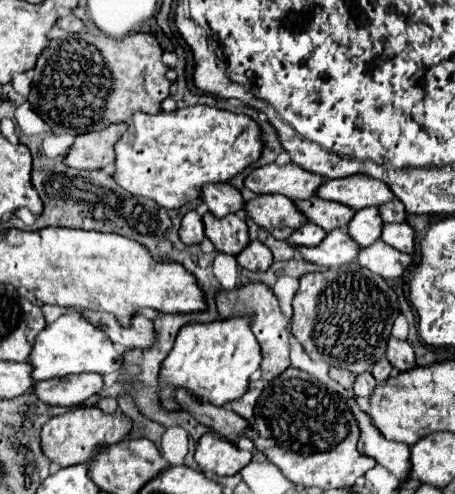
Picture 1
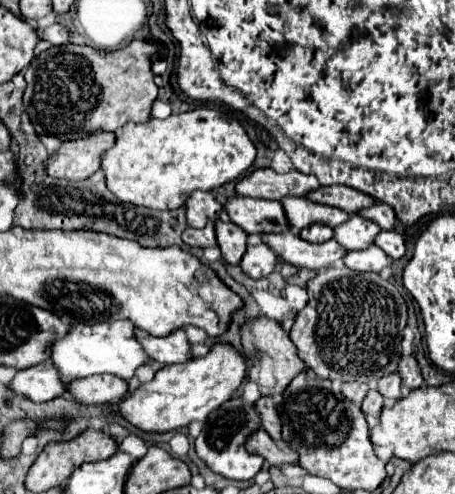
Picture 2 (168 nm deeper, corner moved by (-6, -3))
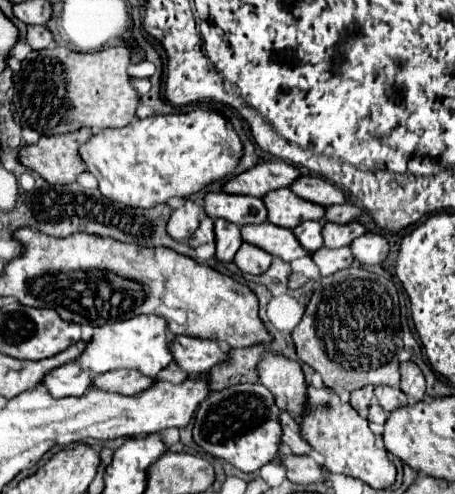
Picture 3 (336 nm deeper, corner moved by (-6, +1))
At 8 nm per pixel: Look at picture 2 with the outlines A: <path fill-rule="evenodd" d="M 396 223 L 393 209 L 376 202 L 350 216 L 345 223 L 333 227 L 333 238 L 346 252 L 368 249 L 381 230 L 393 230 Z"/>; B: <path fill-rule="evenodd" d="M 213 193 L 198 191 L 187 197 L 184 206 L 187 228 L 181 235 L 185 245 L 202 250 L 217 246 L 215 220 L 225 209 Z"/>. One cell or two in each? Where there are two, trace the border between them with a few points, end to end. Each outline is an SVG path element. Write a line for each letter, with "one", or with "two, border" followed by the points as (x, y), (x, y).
A: two, border (356, 215), (371, 220), (381, 229)
B: two, border (214, 222), (210, 220), (202, 228), (187, 228)

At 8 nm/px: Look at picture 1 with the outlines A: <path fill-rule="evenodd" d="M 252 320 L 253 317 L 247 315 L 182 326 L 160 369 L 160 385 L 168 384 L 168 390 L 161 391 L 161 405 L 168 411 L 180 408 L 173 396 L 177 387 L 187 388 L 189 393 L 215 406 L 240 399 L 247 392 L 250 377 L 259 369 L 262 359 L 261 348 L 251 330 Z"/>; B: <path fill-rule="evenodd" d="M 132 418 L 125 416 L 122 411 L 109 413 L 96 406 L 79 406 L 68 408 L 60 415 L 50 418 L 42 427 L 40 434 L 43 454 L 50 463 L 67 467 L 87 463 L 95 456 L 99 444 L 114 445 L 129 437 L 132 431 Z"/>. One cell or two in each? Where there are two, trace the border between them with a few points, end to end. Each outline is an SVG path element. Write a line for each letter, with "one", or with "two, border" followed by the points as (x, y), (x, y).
A: one
B: one

